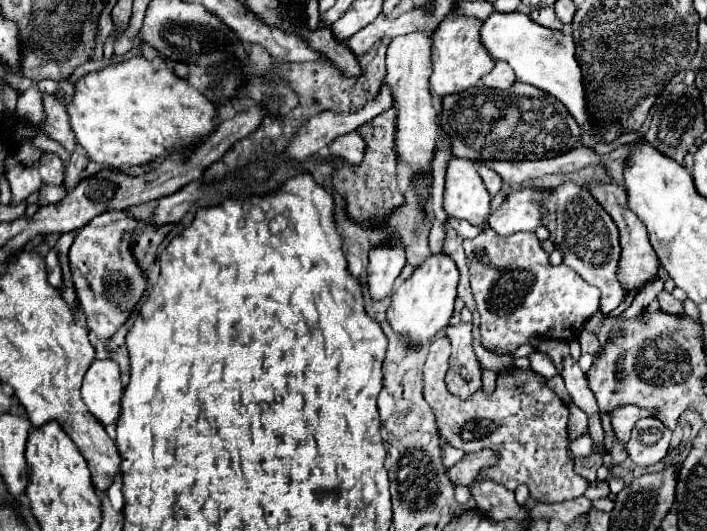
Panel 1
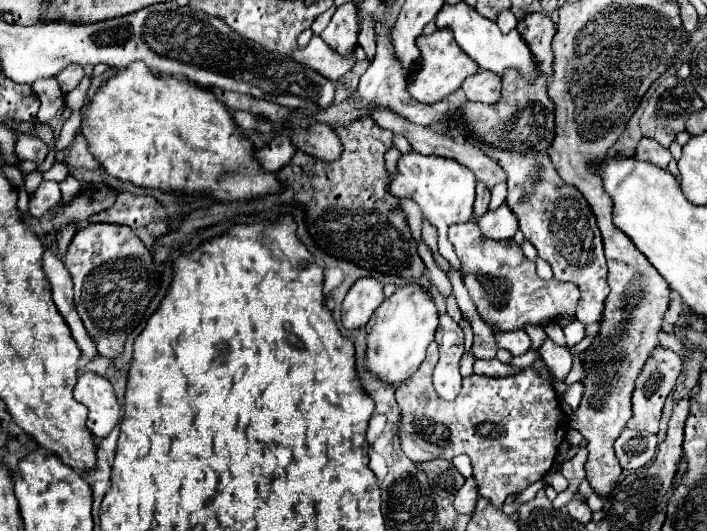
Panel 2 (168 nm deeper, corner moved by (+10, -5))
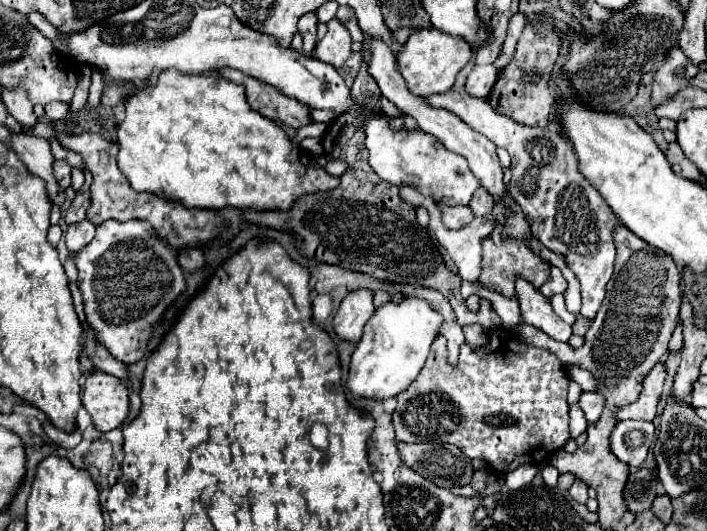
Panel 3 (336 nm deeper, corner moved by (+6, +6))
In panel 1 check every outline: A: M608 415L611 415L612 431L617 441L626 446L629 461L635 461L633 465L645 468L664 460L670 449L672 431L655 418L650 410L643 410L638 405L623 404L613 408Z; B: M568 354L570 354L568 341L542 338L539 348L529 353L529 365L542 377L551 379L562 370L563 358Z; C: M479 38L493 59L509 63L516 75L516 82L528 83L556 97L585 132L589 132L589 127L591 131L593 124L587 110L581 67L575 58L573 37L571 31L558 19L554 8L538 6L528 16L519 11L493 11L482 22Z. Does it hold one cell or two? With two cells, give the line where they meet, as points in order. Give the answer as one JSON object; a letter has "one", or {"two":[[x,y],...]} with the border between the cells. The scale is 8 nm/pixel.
{"A":{"two":[[651,414],[642,417],[632,427],[626,445]]},"B":{"two":[[538,349],[550,358],[558,372]]},"C":{"two":[[527,16],[547,28],[565,29]]}}

